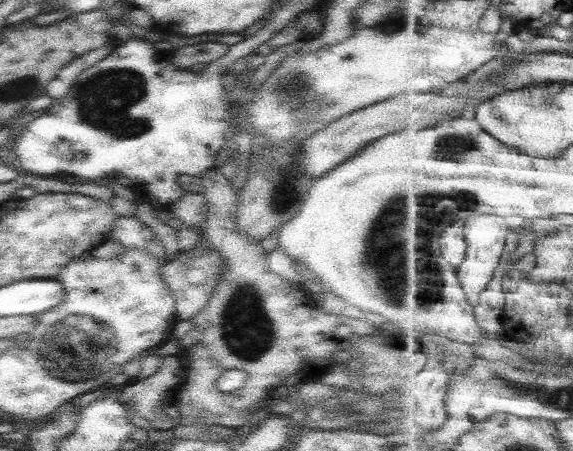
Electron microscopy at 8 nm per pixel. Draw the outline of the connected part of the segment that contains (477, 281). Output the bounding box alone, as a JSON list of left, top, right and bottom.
[458,214,508,295]

